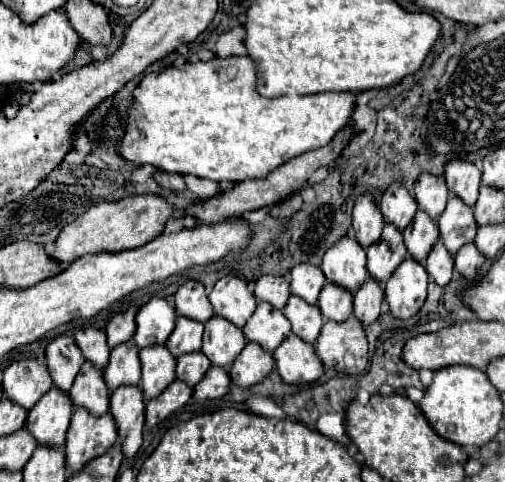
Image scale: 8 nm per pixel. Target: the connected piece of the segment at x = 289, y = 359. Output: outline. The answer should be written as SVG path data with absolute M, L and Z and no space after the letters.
M291 333L273 353L277 371L285 383L313 383L323 375L323 363L315 353L311 343L303 343L295 333Z

